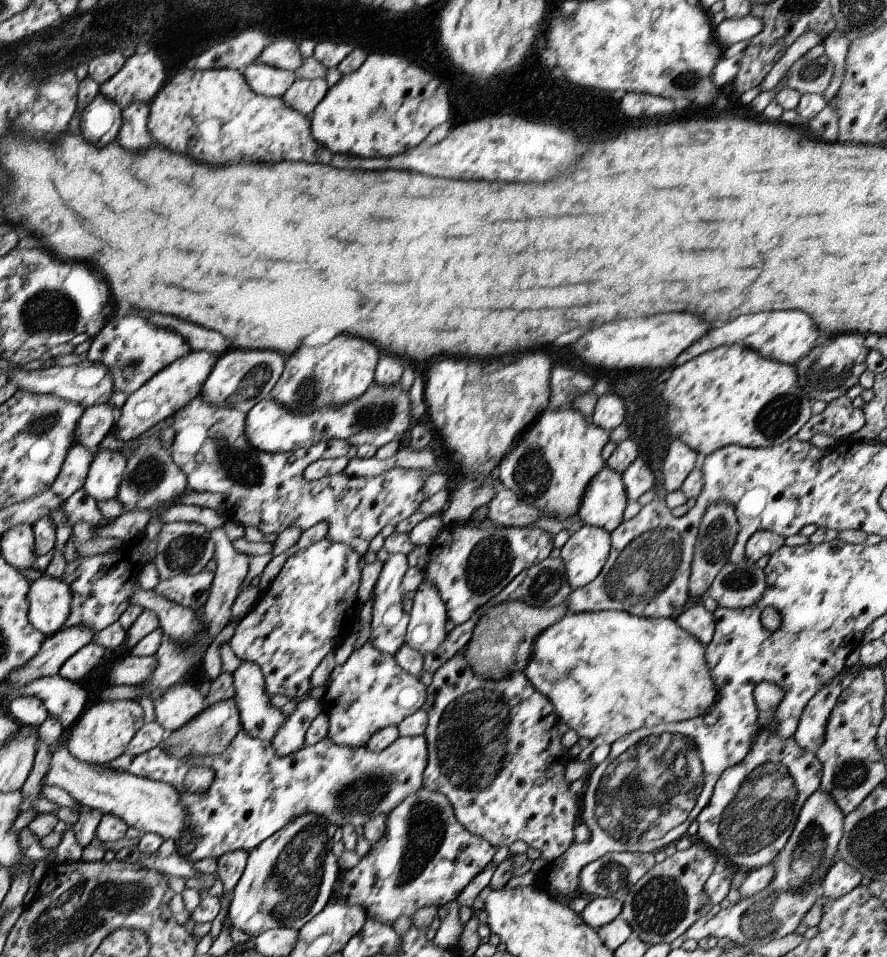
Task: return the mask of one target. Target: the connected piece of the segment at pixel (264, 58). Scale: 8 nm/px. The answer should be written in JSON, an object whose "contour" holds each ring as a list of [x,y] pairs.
{"contour":[[[281,36],[264,48],[259,60],[255,62],[258,61],[280,69],[292,70],[292,72],[297,74],[296,70],[302,66],[302,54],[300,54],[299,43]]]}

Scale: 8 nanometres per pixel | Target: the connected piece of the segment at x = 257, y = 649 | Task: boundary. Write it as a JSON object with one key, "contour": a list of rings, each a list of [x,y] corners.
{"contour":[[[324,537],[289,556],[274,580],[264,592],[260,591],[252,611],[240,620],[228,643],[239,659],[260,666],[270,697],[276,694],[292,699],[304,696],[310,690],[310,676],[316,666],[328,652],[338,649],[356,631],[358,621],[354,620],[354,616],[358,610],[360,574],[360,556],[355,549]]]}

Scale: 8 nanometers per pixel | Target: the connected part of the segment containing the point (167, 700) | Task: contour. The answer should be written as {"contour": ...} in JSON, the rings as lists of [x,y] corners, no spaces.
{"contour":[[[185,680],[168,687],[153,703],[156,721],[167,730],[167,734],[178,731],[206,707],[205,697]]]}

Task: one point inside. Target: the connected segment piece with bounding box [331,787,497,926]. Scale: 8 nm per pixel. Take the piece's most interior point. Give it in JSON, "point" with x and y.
{"point":[426,858]}

